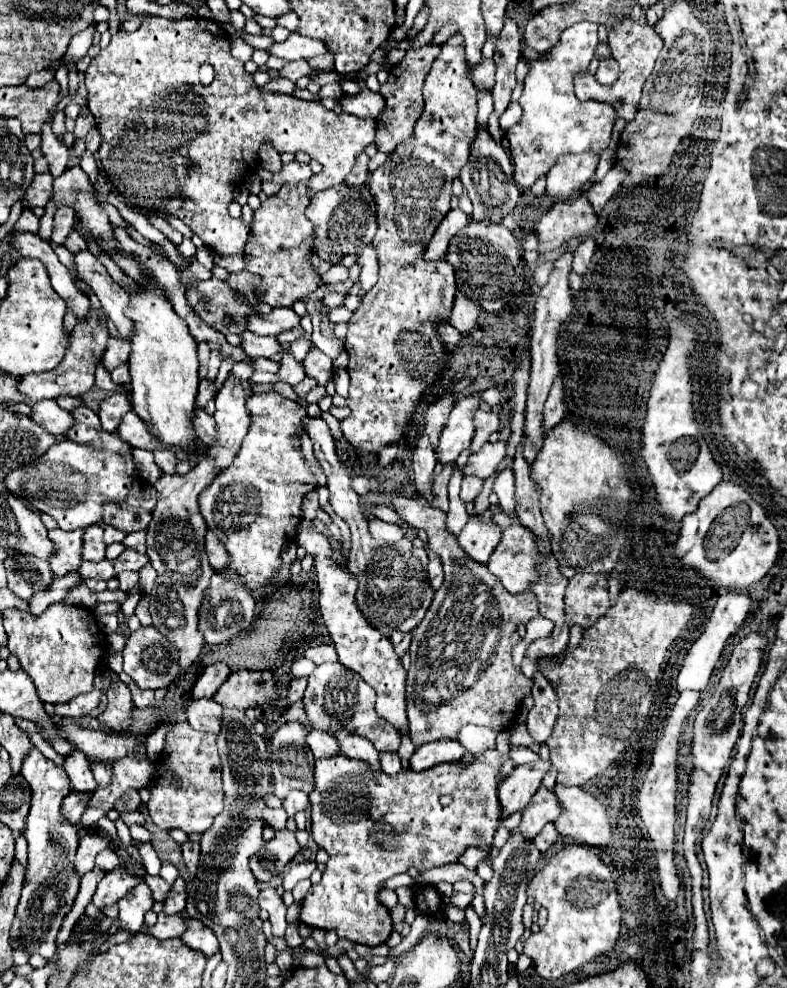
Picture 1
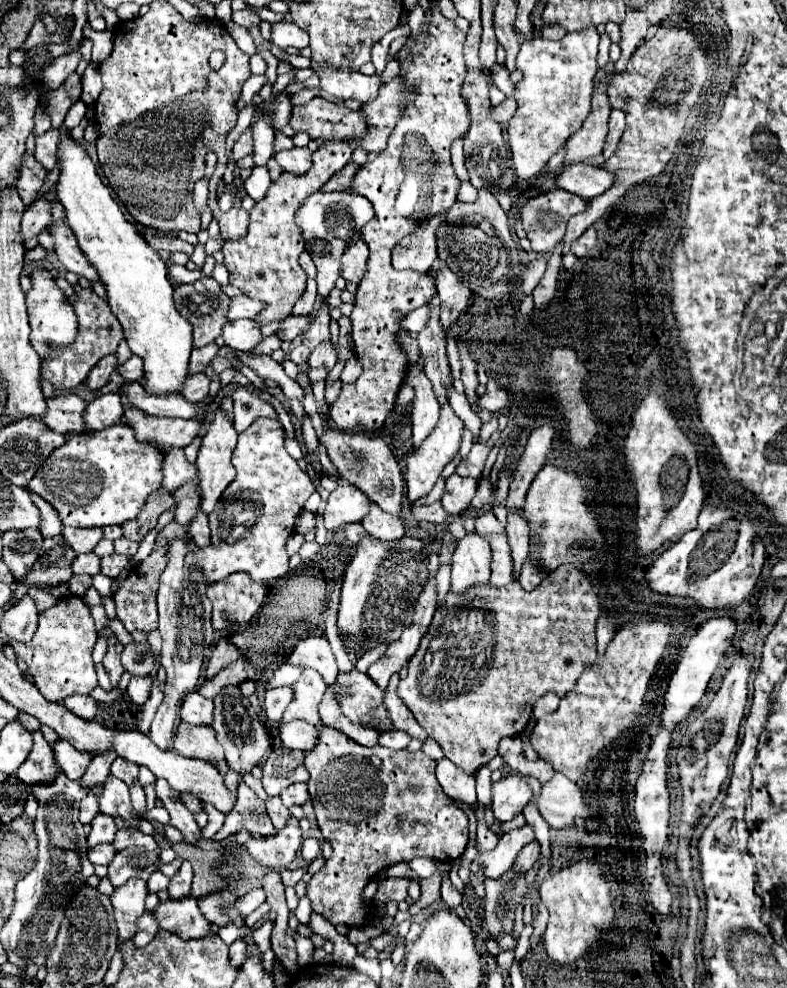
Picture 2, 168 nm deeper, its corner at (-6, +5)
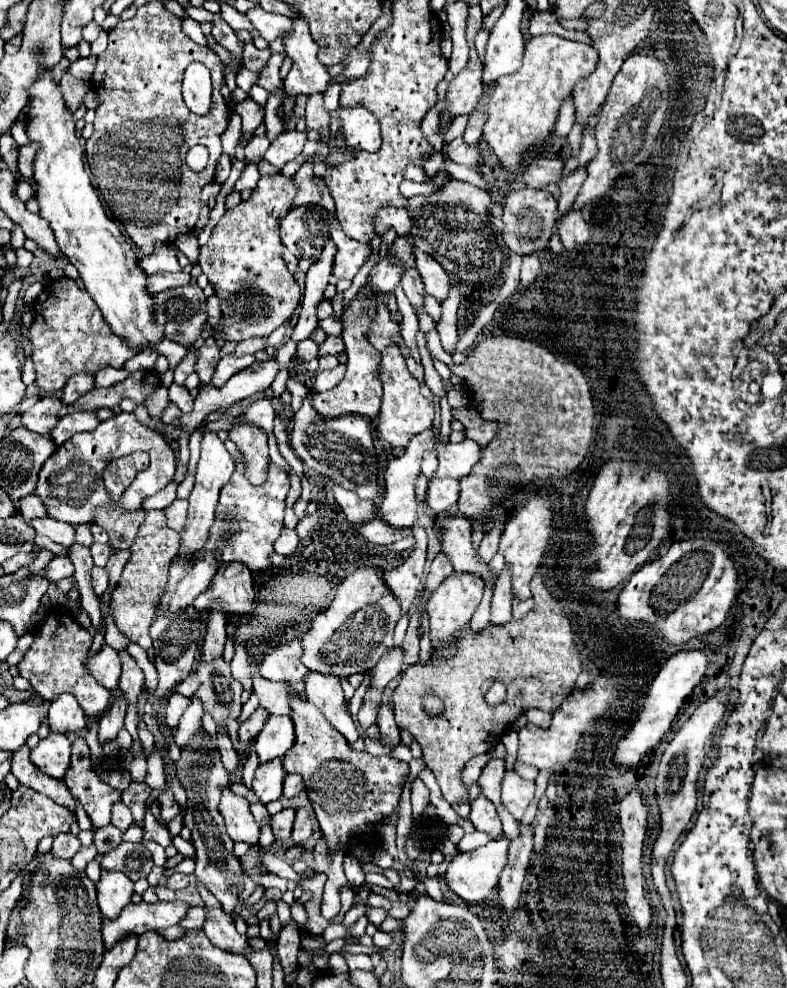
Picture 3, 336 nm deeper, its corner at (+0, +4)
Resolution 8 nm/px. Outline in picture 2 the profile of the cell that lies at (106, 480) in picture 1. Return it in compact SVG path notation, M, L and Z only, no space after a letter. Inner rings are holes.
M126 423L112 425L102 431L84 431L72 435L62 447L54 449L46 459L46 465L38 469L38 473L30 479L28 491L46 499L60 515L66 527L106 527L106 525L122 525L134 519L146 497L162 485L162 453L152 447L136 441L134 431Z

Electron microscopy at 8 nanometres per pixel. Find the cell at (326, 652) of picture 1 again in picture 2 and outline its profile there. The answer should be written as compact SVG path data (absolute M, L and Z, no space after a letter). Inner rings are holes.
M306 637L298 641L292 655L288 657L288 663L316 669L328 685L332 685L338 675L336 657L330 649L330 643L324 637Z

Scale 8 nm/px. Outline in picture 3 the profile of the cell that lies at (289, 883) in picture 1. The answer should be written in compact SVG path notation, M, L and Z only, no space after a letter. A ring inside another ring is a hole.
M264 872L258 882L260 886L264 886L264 888L280 888L282 892L286 892L286 884L288 884L286 880L278 878L278 876L272 874L272 872Z

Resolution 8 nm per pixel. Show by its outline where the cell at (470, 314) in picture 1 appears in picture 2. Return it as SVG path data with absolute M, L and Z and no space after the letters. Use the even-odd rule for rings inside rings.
M438 269L436 273L436 289L438 289L438 299L440 299L440 325L444 331L450 329L452 323L458 321L462 311L468 307L472 291L458 281L458 277L448 269Z

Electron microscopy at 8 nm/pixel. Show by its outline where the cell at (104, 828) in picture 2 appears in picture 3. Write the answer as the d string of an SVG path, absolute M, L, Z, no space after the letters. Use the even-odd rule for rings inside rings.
M82 736L72 742L72 758L68 774L64 776L64 784L82 804L96 828L110 824L112 804L118 802L120 790L112 788L98 776L98 770L92 762L92 752Z

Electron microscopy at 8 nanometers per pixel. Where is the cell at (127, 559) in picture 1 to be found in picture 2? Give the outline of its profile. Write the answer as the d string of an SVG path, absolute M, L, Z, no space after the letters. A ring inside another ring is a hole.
M108 555L108 557L102 557L102 573L106 577L118 577L118 573L130 563L130 557L128 555Z

